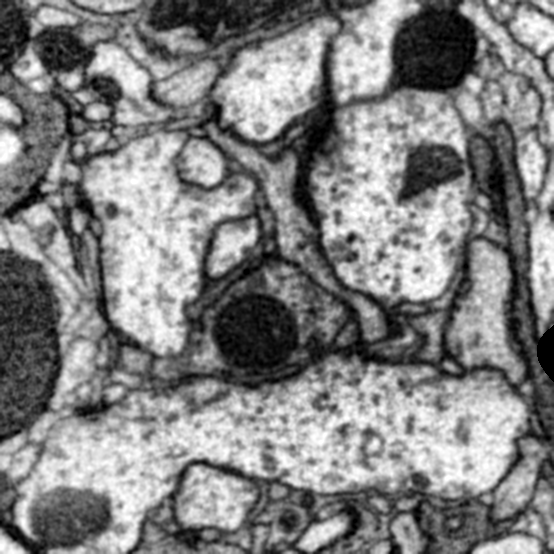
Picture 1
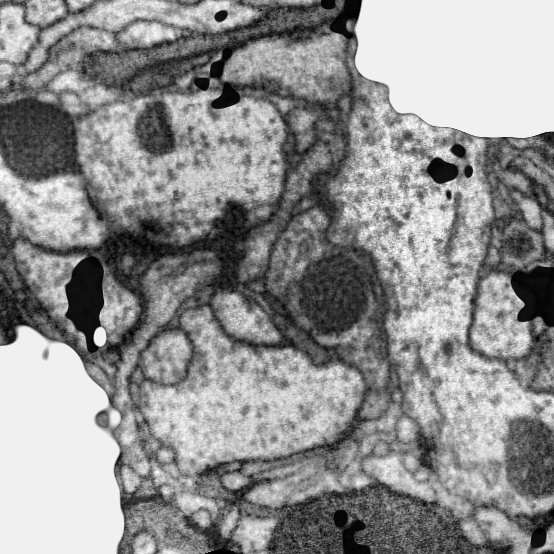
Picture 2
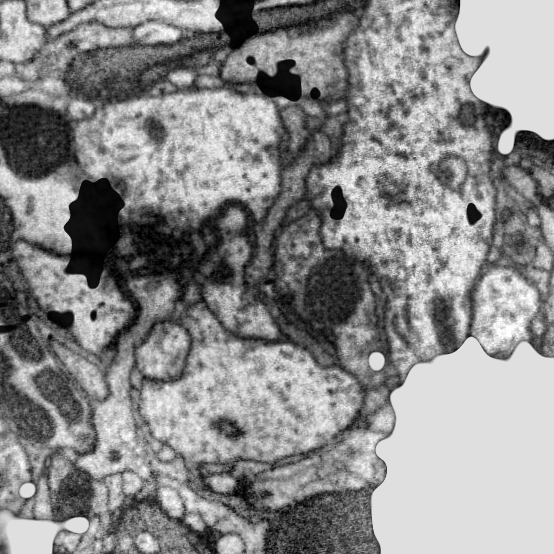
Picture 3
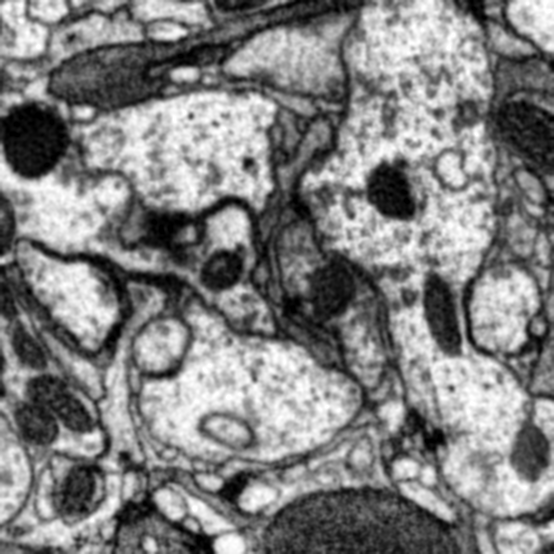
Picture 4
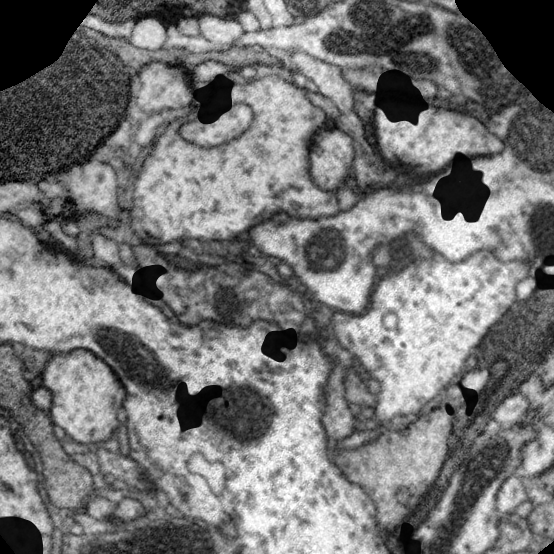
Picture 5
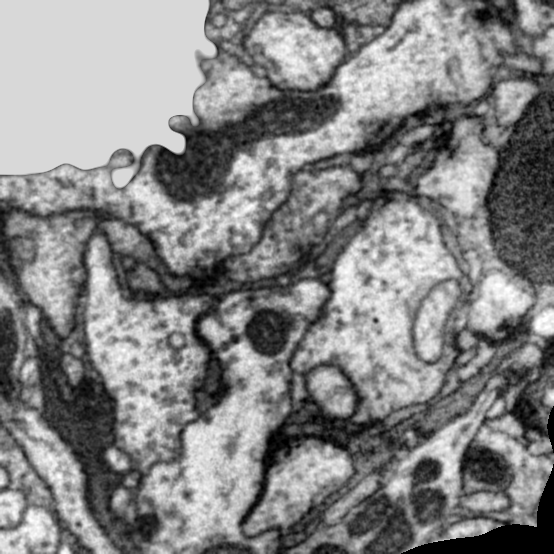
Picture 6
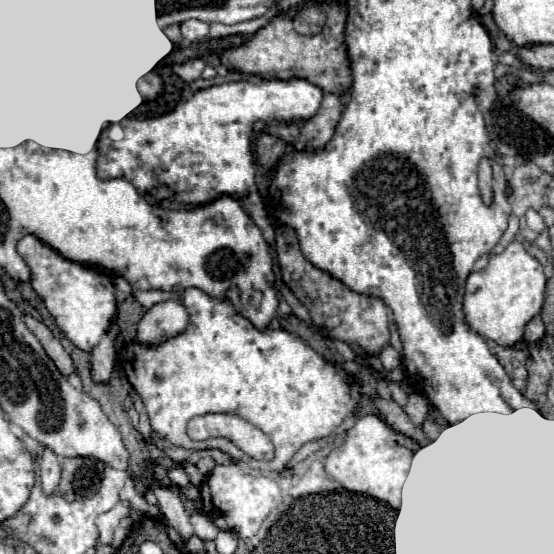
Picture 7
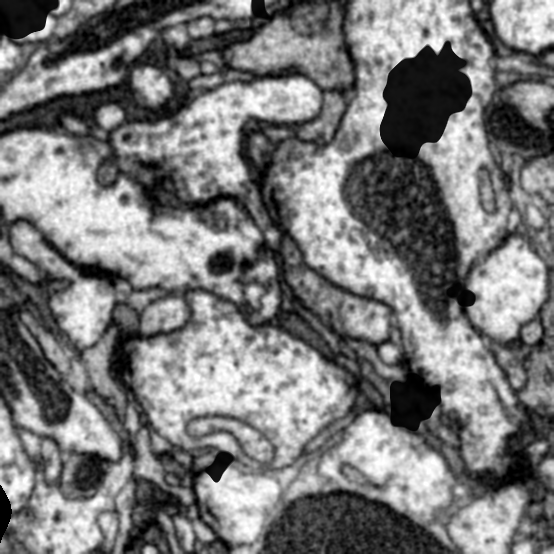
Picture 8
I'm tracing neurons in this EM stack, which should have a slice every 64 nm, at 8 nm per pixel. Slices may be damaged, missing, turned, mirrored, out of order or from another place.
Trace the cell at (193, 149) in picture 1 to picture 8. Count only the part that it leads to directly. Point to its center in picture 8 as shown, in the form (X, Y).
(164, 316)

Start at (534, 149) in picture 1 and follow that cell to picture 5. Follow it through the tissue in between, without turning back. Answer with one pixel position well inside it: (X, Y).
(511, 410)

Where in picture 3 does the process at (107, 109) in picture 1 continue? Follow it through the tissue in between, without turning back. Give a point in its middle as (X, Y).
(133, 484)

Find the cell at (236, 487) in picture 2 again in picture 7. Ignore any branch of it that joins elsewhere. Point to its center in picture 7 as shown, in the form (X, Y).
(178, 475)

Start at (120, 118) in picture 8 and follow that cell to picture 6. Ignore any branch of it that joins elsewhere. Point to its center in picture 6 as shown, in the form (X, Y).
(121, 463)

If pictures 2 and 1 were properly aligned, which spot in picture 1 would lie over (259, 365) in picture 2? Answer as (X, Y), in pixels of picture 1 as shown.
(191, 251)

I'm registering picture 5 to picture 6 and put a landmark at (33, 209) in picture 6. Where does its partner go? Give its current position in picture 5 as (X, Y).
(370, 513)

